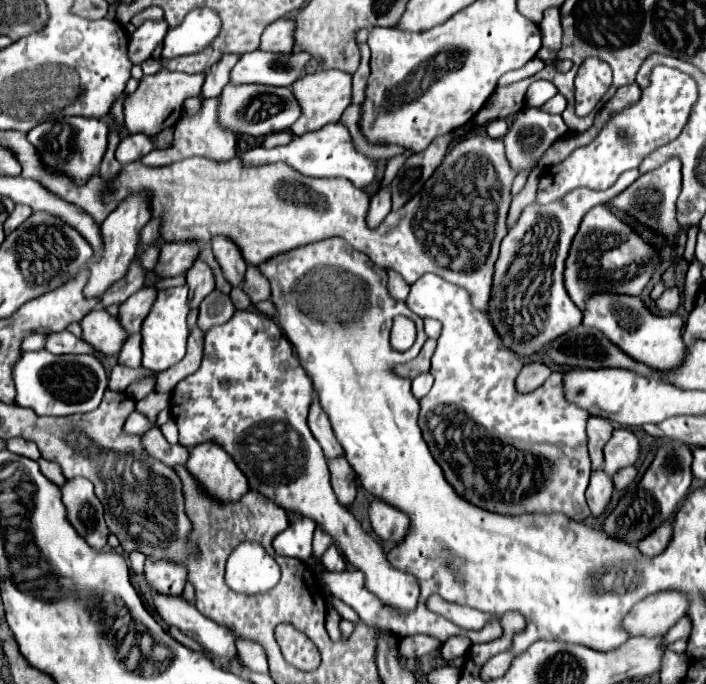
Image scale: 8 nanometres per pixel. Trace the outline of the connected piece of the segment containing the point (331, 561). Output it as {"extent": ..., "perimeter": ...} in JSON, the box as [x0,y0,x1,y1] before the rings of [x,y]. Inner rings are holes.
{"extent":[322,545,346,571],"perimeter":[[[332,545],[332,547],[326,549],[326,553],[322,555],[322,565],[328,571],[342,571],[342,569],[346,569],[346,561],[342,559],[340,551],[336,549],[336,545]]]}

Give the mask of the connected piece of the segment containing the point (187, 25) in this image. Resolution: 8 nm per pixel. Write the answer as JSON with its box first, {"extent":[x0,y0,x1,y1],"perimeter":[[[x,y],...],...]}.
{"extent":[162,7,220,57],"perimeter":[[[208,7],[194,9],[184,17],[184,21],[178,27],[168,29],[162,55],[178,57],[182,53],[202,51],[206,43],[212,43],[212,39],[216,39],[218,33],[220,33],[218,13]]]}

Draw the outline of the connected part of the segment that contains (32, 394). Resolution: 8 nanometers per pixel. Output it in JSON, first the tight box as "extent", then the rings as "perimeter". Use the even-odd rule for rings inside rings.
{"extent":[12,351,108,415],"perimeter":[[[30,351],[22,353],[16,361],[12,379],[16,385],[16,403],[20,407],[30,407],[36,415],[74,415],[74,413],[88,413],[96,409],[102,401],[102,395],[108,387],[108,375],[102,363],[94,355],[52,355],[48,351]]]}

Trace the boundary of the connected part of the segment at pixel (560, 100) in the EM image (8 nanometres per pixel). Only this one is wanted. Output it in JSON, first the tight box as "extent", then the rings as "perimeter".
{"extent":[542,95,566,113],"perimeter":[[[554,95],[550,101],[546,101],[544,105],[542,105],[542,109],[544,111],[548,111],[548,113],[562,113],[564,109],[566,109],[566,99],[564,99],[564,95]]]}

